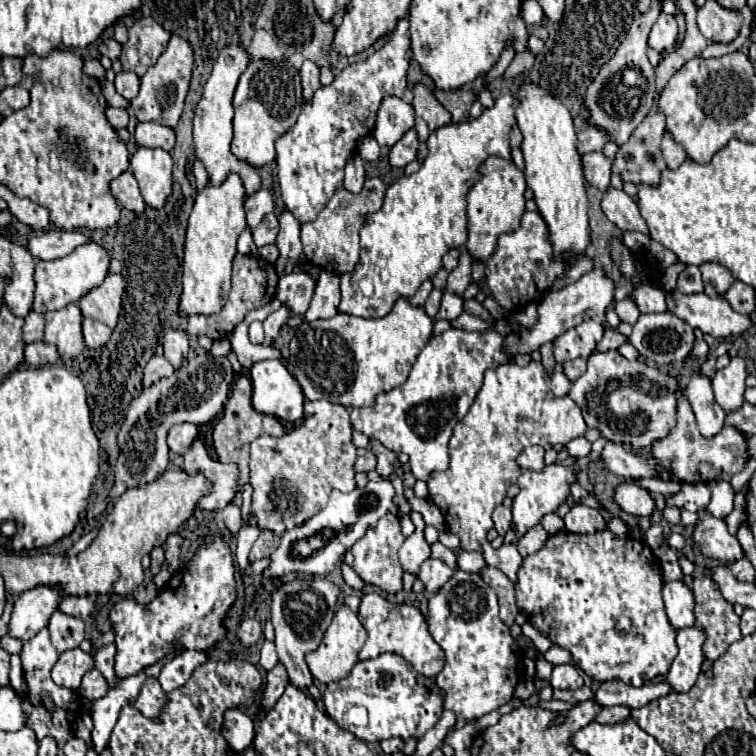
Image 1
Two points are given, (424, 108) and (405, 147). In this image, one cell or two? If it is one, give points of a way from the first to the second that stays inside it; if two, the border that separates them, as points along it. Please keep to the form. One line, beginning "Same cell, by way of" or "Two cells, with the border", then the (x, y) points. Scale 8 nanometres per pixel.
Two cells, with the border (414, 128), (414, 130), (417, 132), (417, 137), (419, 140), (416, 160)

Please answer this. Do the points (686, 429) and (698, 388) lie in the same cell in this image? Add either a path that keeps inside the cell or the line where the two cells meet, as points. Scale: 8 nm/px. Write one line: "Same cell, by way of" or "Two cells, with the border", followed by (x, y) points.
Two cells, with the border (684, 396), (686, 396), (691, 404), (691, 409), (696, 417), (697, 427), (703, 437), (712, 439), (723, 430), (724, 426)

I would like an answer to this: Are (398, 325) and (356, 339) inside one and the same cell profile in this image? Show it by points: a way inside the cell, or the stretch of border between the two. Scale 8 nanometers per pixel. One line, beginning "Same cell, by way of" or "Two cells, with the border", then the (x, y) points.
Same cell, by way of (373, 332)

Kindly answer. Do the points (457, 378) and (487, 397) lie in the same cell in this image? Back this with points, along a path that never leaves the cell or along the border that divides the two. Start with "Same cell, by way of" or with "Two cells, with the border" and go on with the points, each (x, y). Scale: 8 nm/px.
Two cells, with the border (449, 467), (448, 444), (451, 440), (453, 429), (469, 412), (477, 393), (479, 393), (479, 389), (483, 386), (485, 371), (512, 361)

